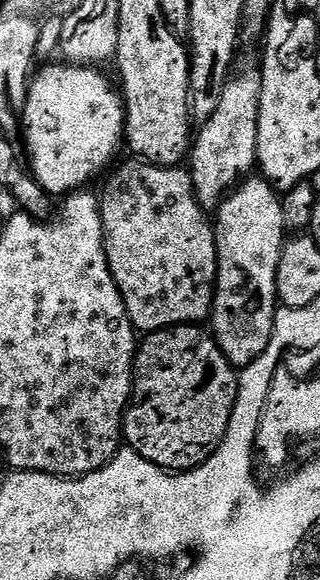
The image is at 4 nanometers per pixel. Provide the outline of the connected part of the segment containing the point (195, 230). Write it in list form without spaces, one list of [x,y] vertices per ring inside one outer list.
[[[131,162],[135,163],[123,163],[110,172],[111,180],[101,191],[99,204],[107,264],[125,301],[131,325],[136,332],[150,333],[165,331],[168,327],[202,324],[215,304],[219,258],[215,228],[195,199],[191,172],[182,166],[159,167],[155,163]]]

